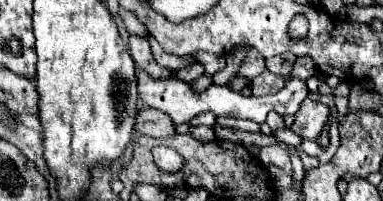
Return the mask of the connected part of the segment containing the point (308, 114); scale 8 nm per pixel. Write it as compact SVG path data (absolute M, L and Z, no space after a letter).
M310 99L302 103L302 107L298 109L298 115L294 117L296 119L292 123L292 131L302 135L304 139L316 139L328 121L328 107L320 101Z

